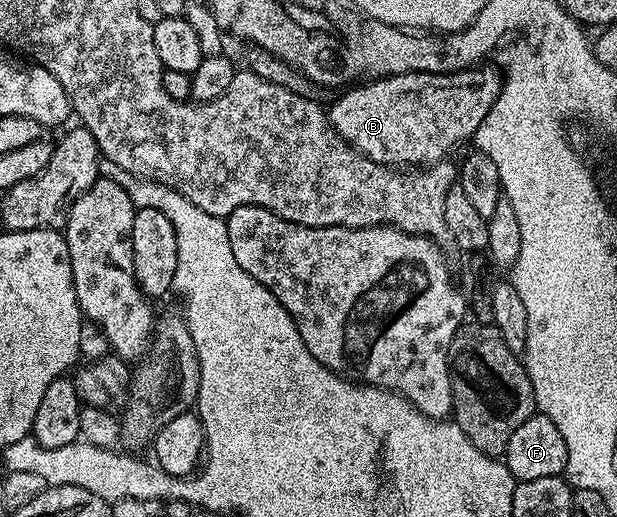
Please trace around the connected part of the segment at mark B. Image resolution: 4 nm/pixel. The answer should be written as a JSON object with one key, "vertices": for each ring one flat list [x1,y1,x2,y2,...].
{"vertices":[[476,66,462,68,459,72,406,72,396,76,371,78,358,86,346,89,329,107,329,119,335,133,352,148,357,149,360,157,378,164,394,166,403,170,408,166,430,166,446,160,458,144,474,137,476,130,485,122,485,114,497,102,503,89,500,69,495,66]]}

